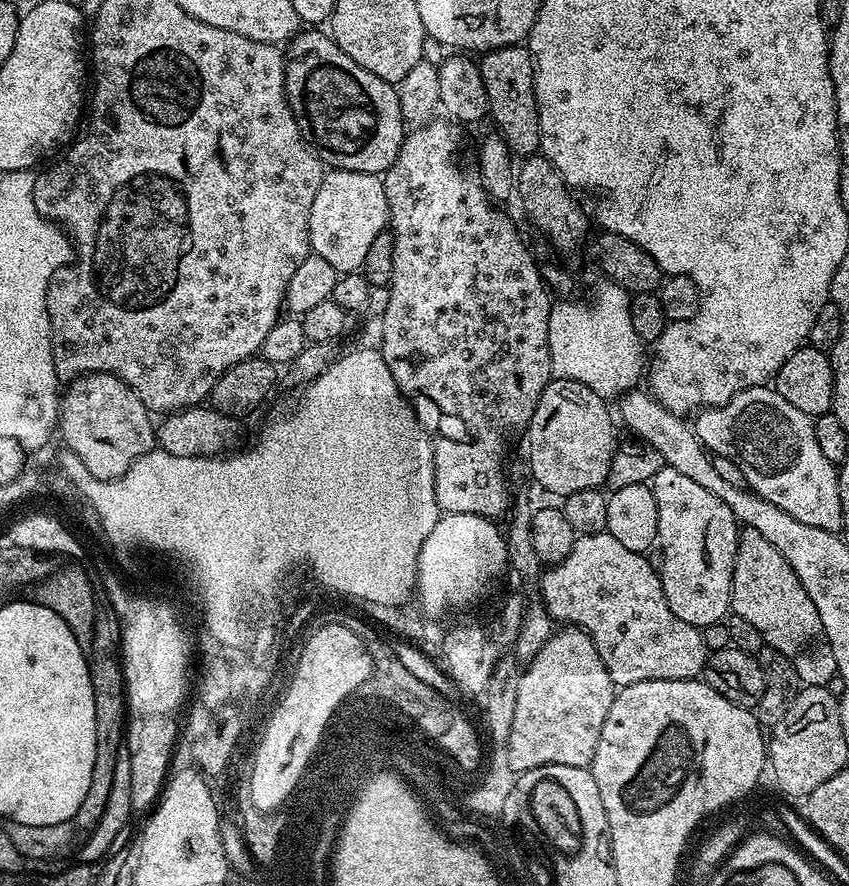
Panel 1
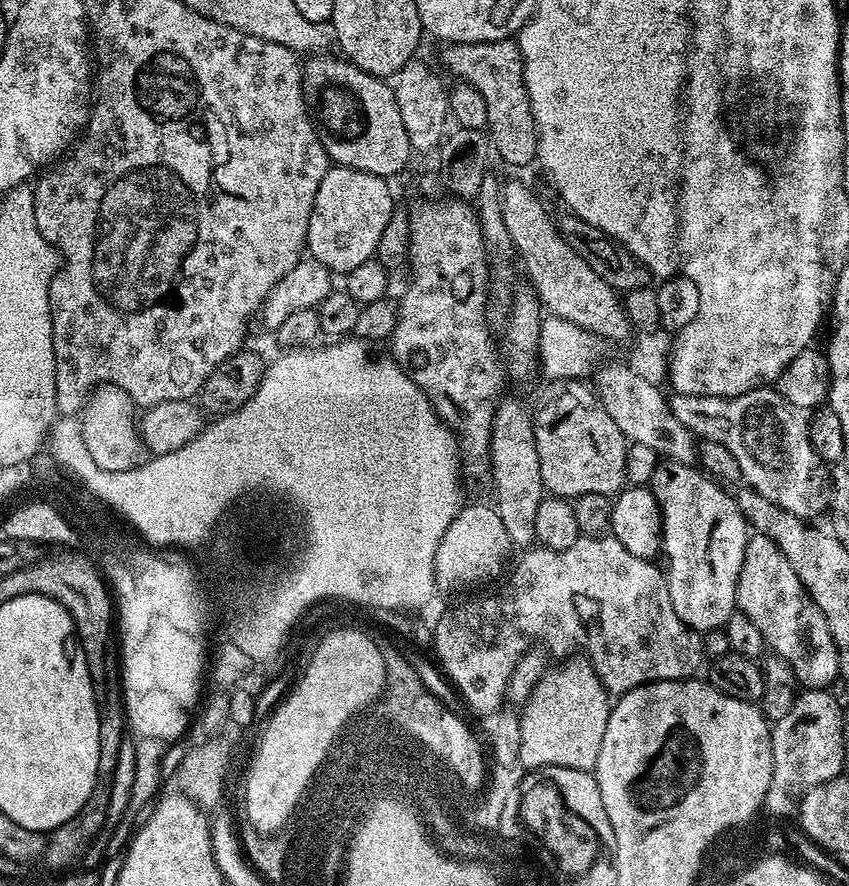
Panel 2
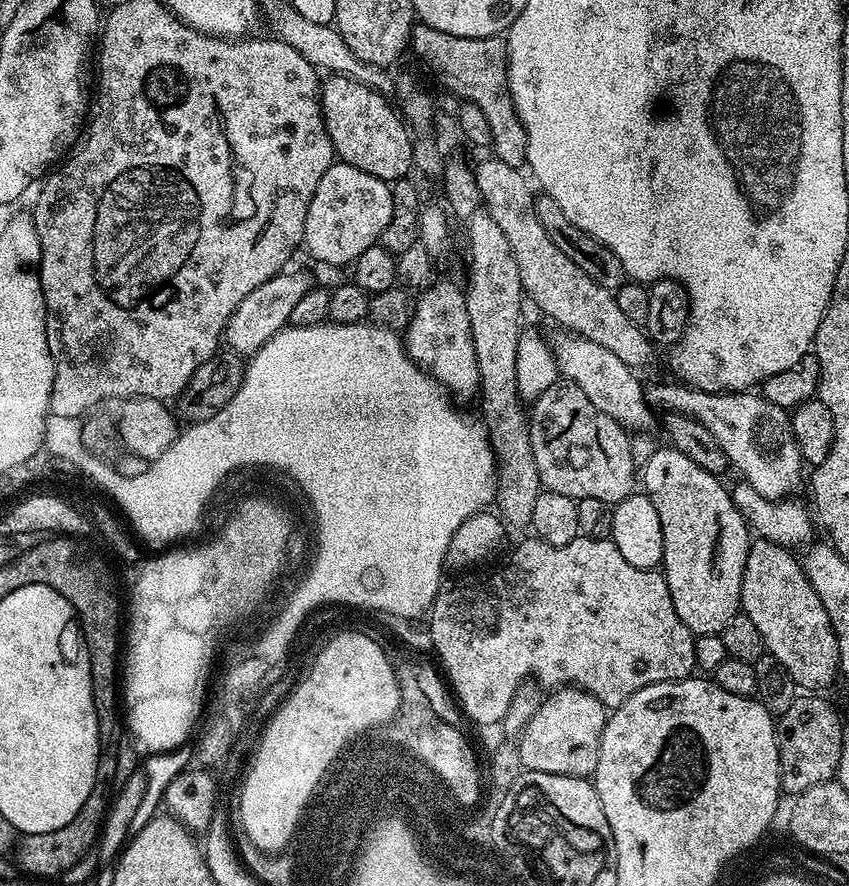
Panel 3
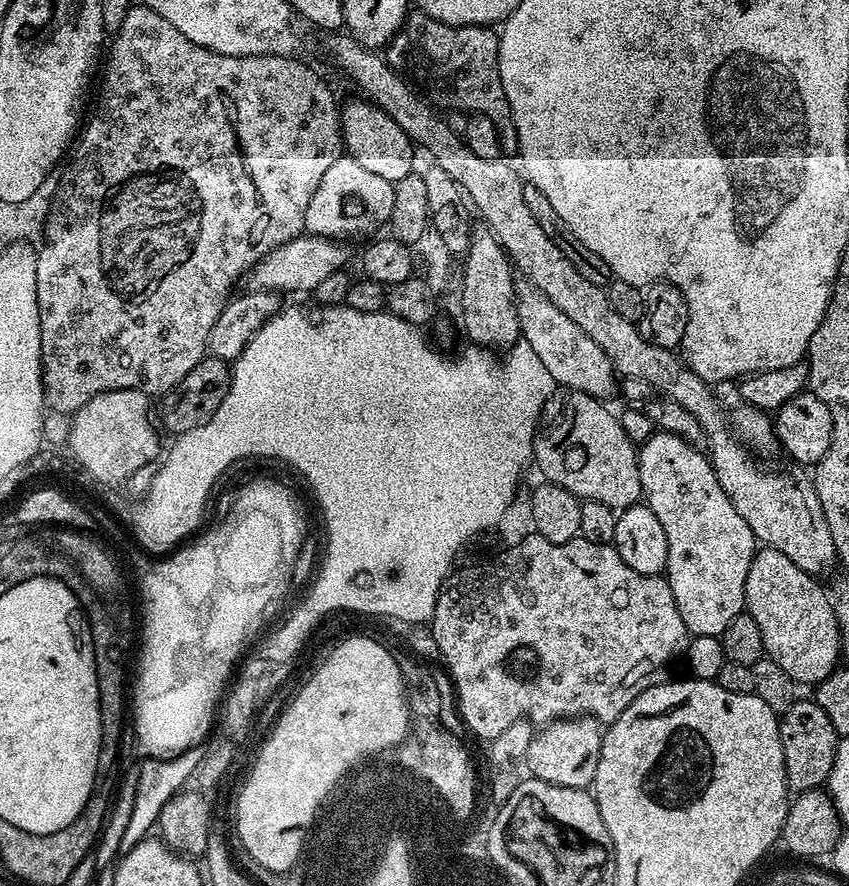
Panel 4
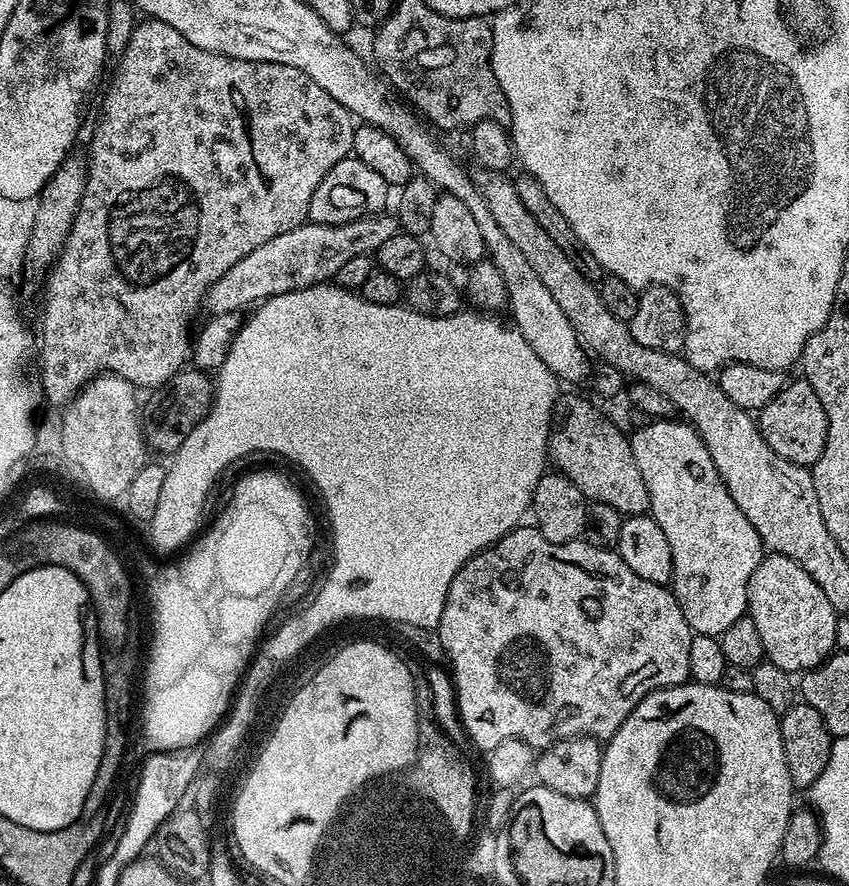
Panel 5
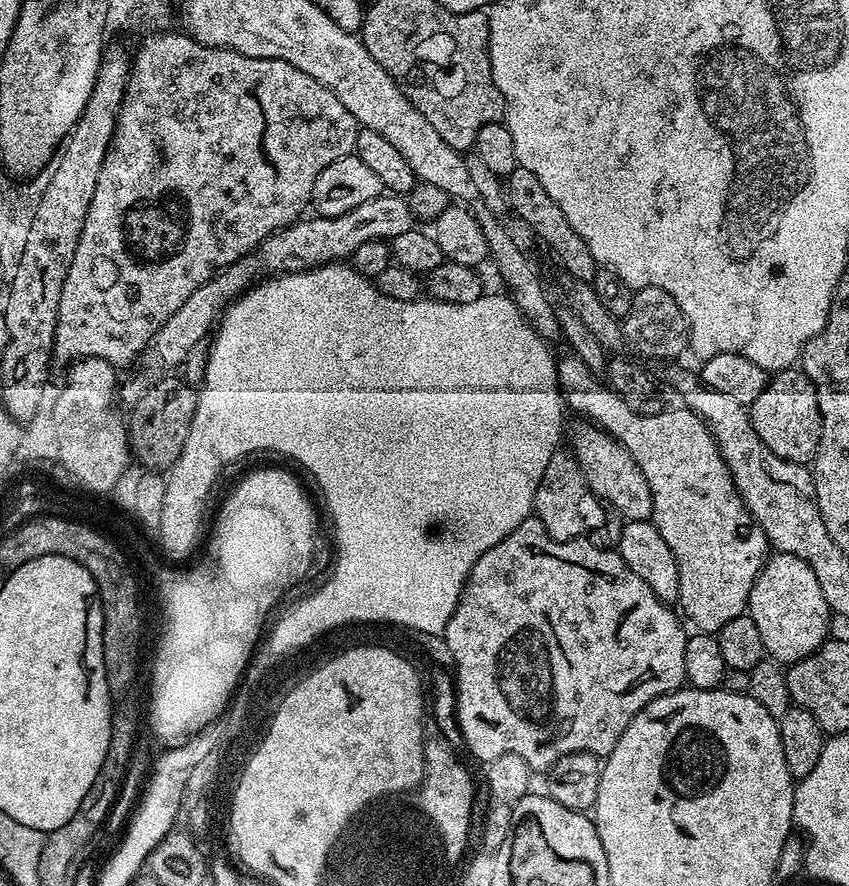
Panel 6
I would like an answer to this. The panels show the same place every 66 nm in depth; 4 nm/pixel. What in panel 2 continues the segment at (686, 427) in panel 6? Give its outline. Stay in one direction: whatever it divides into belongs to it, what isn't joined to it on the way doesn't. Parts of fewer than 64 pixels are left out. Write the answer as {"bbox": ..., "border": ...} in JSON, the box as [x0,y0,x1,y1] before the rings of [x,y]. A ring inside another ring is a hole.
{"bbox":[650,460,750,634],"border":[[[664,460],[652,472],[650,487],[660,507],[660,517],[664,527],[662,556],[668,559],[666,575],[670,602],[674,602],[674,614],[701,634],[723,629],[730,614],[737,611],[736,591],[742,570],[742,558],[746,554],[746,542],[750,535],[750,525],[738,510],[735,495],[723,492],[721,485],[711,475],[691,464],[679,464]]]}

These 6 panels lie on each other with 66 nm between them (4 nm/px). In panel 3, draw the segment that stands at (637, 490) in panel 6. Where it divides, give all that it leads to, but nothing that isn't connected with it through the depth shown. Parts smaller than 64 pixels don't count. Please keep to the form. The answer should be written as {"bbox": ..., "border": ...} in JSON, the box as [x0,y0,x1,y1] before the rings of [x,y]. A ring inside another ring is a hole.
{"bbox":[528,382,638,506],"border":[[[557,382],[536,397],[528,429],[543,491],[566,494],[574,501],[598,498],[610,506],[633,495],[632,487],[638,484],[638,460],[636,464],[632,457],[629,433],[610,414],[602,414],[576,384]]]}

